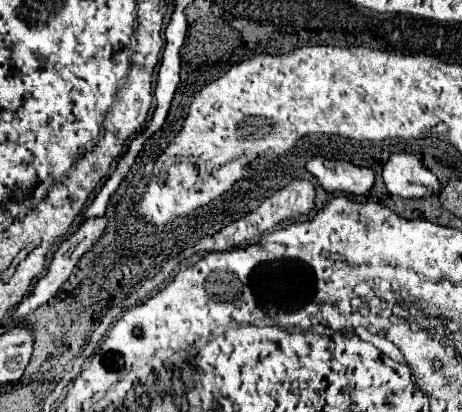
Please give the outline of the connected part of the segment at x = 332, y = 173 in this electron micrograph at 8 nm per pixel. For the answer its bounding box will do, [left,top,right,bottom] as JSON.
[306,158,374,194]

